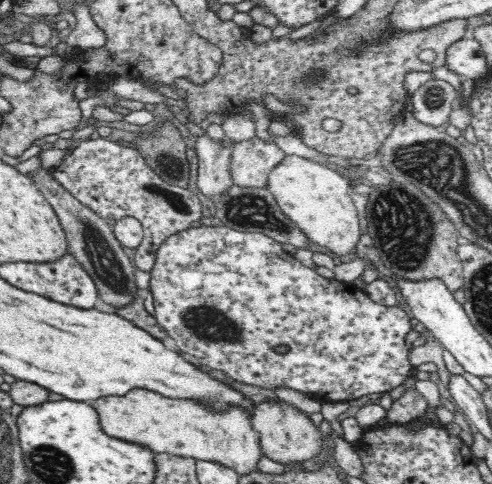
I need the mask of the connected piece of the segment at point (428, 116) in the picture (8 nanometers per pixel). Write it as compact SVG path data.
M432 79L411 95L414 106L412 113L420 122L442 129L448 124L454 98L456 92L448 82Z

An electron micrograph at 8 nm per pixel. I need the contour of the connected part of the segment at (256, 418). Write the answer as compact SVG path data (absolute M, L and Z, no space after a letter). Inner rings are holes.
M266 398L262 402L252 404L250 422L258 431L259 443L264 455L276 462L304 462L314 458L318 452L322 452L322 433L318 426L314 425L309 415L302 412L298 407L282 400Z

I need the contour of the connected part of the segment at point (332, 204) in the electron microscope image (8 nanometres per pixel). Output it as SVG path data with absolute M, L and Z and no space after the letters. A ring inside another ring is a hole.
M288 154L282 158L282 162L278 162L277 166L274 166L273 170L270 171L267 188L274 195L282 212L291 218L314 244L324 246L330 252L344 256L345 259L348 252L354 251L356 242L361 237L360 224L358 223L359 213L351 197L351 183L346 177L338 173L336 167L329 168L320 162Z

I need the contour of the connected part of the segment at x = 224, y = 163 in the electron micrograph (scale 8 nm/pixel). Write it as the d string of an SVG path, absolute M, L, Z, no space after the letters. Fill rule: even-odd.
M206 133L196 137L197 186L206 196L216 196L232 186L230 173L232 147L217 142Z

